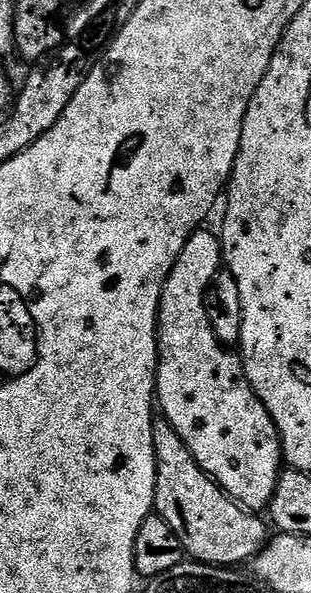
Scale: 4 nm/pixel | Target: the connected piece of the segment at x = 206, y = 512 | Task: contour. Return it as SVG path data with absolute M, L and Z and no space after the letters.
M164 416L153 419L153 439L157 461L155 513L163 516L171 528L175 528L186 555L192 561L222 568L237 568L240 562L252 563L257 553L267 545L271 534L266 519L240 506L213 479L206 476L195 456L191 456L187 444L183 444L179 432L171 428Z

